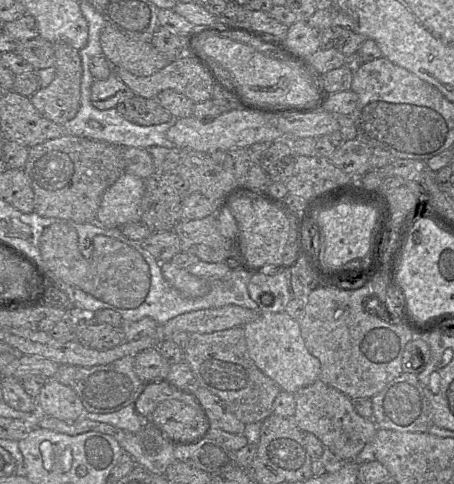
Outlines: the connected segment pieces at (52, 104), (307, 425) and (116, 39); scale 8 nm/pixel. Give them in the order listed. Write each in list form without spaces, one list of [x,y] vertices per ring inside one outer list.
[[[54,43],[55,77],[45,87],[40,87],[31,97],[31,102],[46,119],[63,125],[78,113],[81,104],[82,61],[79,50],[67,43]]]
[[[321,379],[301,388],[294,394],[296,409],[293,420],[303,433],[314,434],[335,456],[342,461],[355,461],[364,446],[371,442],[377,432],[377,425],[372,419],[360,416],[353,401],[325,384]]]
[[[105,25],[100,44],[102,55],[113,68],[125,69],[136,76],[151,75],[171,62],[151,41],[133,40],[112,25]]]

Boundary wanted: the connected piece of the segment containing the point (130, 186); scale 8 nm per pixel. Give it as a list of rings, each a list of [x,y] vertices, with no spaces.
[[[128,172],[123,173],[104,192],[95,222],[105,228],[120,228],[127,223],[141,222],[144,180]]]

